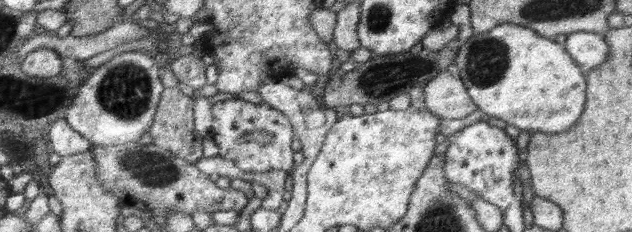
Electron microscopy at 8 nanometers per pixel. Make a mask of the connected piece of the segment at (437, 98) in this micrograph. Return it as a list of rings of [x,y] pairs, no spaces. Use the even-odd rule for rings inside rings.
[[[454,70],[442,72],[425,85],[424,108],[443,120],[460,120],[478,109]]]

